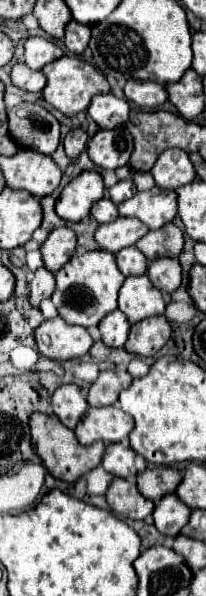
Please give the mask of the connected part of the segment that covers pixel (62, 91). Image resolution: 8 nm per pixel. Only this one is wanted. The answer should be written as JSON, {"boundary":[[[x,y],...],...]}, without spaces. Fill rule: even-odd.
{"boundary":[[[61,57],[61,59],[45,65],[43,73],[47,77],[47,85],[41,91],[43,99],[49,105],[53,105],[57,111],[61,111],[63,115],[67,115],[67,117],[85,111],[89,107],[93,95],[97,95],[97,93],[109,93],[107,79],[93,65],[89,65],[87,61],[77,59],[77,57]]]}

